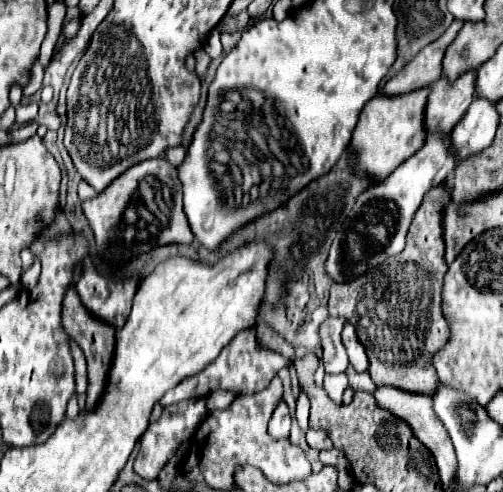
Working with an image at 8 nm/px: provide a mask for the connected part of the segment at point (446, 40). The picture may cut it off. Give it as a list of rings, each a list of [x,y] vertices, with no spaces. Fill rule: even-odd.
[[[455,20],[451,24],[451,28],[445,32],[445,36],[441,36],[433,44],[425,46],[411,60],[411,64],[407,64],[401,72],[397,72],[397,76],[393,76],[385,84],[383,92],[385,94],[407,94],[407,92],[413,92],[413,90],[419,90],[419,88],[427,88],[435,80],[439,80],[441,72],[443,72],[441,62],[443,62],[445,50],[455,40],[455,36],[461,30],[461,26],[463,26],[463,22]]]

